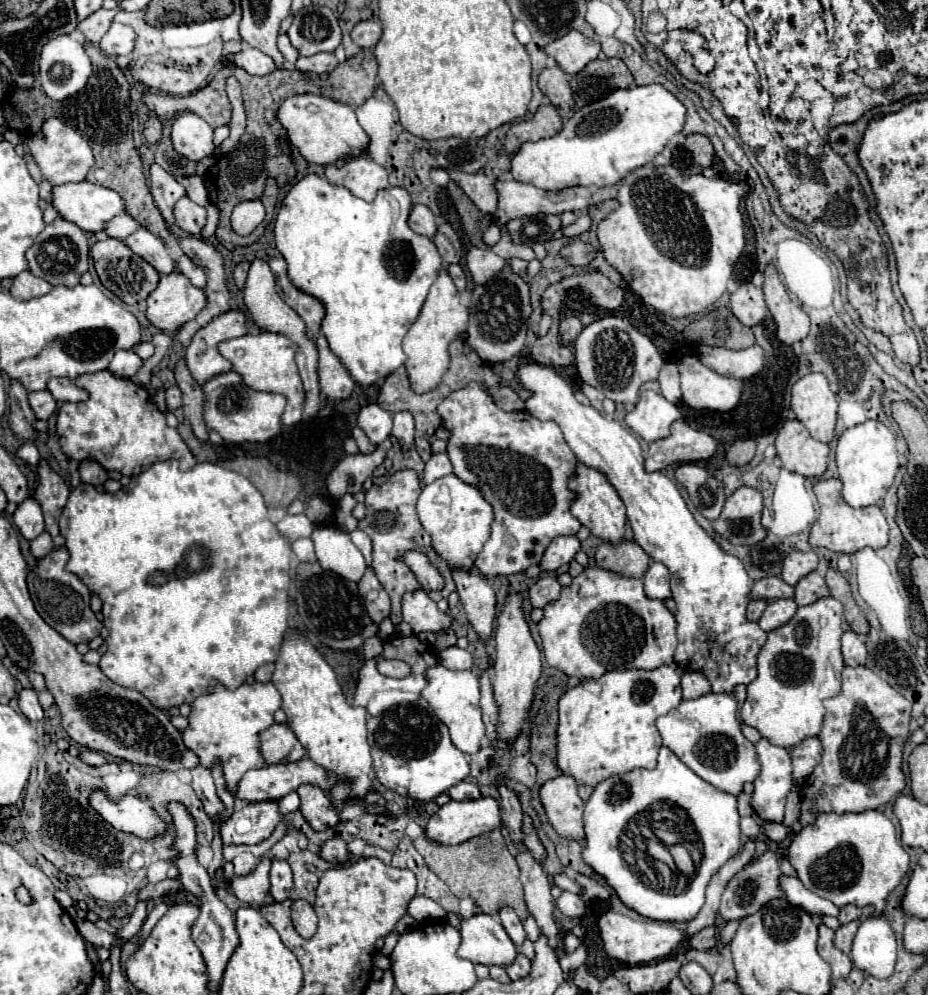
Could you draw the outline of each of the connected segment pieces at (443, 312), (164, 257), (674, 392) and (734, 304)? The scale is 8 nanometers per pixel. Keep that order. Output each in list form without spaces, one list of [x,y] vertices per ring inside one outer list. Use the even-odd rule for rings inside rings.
[[[443,266],[439,270],[437,280],[431,286],[431,292],[429,292],[429,296],[425,300],[425,306],[423,306],[419,318],[415,320],[415,324],[411,326],[407,336],[403,338],[403,350],[407,354],[405,368],[409,372],[413,390],[417,390],[421,394],[421,392],[433,390],[439,384],[441,376],[445,374],[445,370],[449,366],[449,352],[447,352],[447,348],[459,334],[465,332],[467,318],[469,318],[467,306],[461,304],[459,292],[457,292],[457,288],[455,288],[447,268]]]
[[[147,228],[133,232],[129,238],[125,238],[125,244],[135,254],[139,254],[143,260],[147,260],[159,274],[175,272],[175,262],[171,260],[163,240],[157,238],[155,234],[151,234]]]
[[[665,362],[661,372],[659,372],[659,384],[661,384],[661,394],[673,402],[681,402],[681,380],[679,380],[679,368],[675,362]]]
[[[751,282],[741,284],[731,294],[731,310],[745,326],[755,326],[763,320],[767,312],[767,304],[763,300],[763,290]]]

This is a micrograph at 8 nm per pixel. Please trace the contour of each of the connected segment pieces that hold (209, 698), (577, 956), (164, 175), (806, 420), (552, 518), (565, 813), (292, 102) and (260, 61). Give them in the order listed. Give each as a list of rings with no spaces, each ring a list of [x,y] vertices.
[[[211,680],[205,694],[201,694],[191,704],[189,726],[183,730],[183,744],[197,754],[199,764],[205,768],[213,768],[217,762],[223,768],[225,786],[231,794],[247,770],[265,768],[265,758],[261,754],[261,738],[259,734],[275,724],[273,714],[281,706],[281,694],[271,682],[253,682],[241,684],[235,690],[225,688],[221,682]]]
[[[583,942],[575,952],[567,954],[567,956],[561,956],[559,962],[561,962],[561,968],[563,968],[563,972],[565,972],[565,978],[571,978],[571,976],[573,976],[573,970],[575,970],[579,964],[583,964],[585,958],[587,958],[587,946],[585,946],[585,942]]]
[[[153,164],[151,166],[151,194],[157,208],[161,210],[165,224],[173,226],[175,224],[173,206],[179,198],[185,196],[185,188],[165,168],[161,168],[159,164]]]
[[[807,374],[791,388],[791,410],[813,438],[831,442],[837,422],[837,394],[831,392],[823,374]]]
[[[469,384],[453,392],[439,404],[437,412],[443,418],[443,426],[451,432],[447,454],[453,462],[453,474],[459,476],[463,482],[477,486],[495,510],[491,538],[485,542],[483,550],[475,560],[475,566],[481,574],[507,576],[523,572],[529,566],[541,562],[543,552],[547,550],[553,538],[579,532],[581,522],[569,512],[575,494],[567,488],[567,478],[573,476],[577,458],[565,444],[563,434],[555,422],[541,422],[527,412],[503,412],[499,406],[493,404],[491,396],[477,384]]]
[[[557,776],[541,786],[539,796],[553,828],[565,838],[583,842],[585,840],[585,822],[583,822],[585,802],[579,798],[575,778]]]
[[[293,94],[277,110],[279,124],[287,130],[289,142],[311,164],[329,164],[345,154],[359,154],[367,148],[369,136],[359,126],[355,110],[343,102],[327,98],[323,94]]]
[[[243,48],[237,56],[233,56],[233,60],[239,68],[245,68],[249,74],[255,74],[255,76],[267,76],[269,72],[281,68],[273,58],[269,58],[267,54],[255,48]]]

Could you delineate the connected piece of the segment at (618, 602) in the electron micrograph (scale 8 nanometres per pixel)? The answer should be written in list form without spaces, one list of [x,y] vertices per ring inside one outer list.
[[[585,568],[577,578],[573,578],[573,584],[569,588],[563,588],[561,598],[545,606],[543,612],[545,616],[537,624],[537,628],[543,640],[545,660],[549,666],[565,672],[567,676],[585,680],[601,678],[605,672],[613,670],[655,670],[665,664],[673,664],[677,646],[677,620],[661,600],[645,596],[643,578],[627,578],[605,568]]]

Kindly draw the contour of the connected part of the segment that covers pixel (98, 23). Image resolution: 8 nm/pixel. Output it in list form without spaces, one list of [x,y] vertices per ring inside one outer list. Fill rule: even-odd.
[[[101,8],[101,10],[93,12],[89,18],[81,20],[79,22],[79,30],[85,34],[85,38],[89,42],[93,42],[97,46],[101,42],[101,38],[107,34],[107,30],[109,30],[115,14],[117,14],[117,10],[103,10]]]

